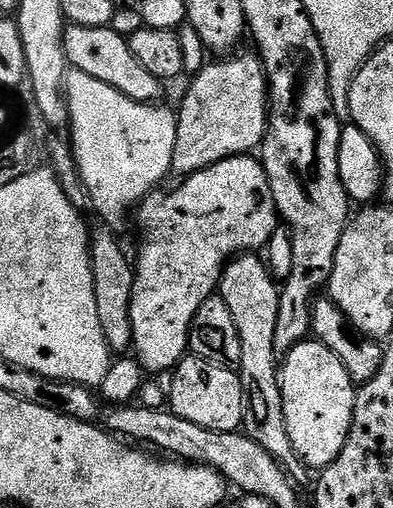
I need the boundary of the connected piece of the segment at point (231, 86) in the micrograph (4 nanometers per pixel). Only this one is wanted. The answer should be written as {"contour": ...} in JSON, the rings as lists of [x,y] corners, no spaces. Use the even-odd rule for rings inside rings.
{"contour":[[[234,53],[222,57],[217,63],[206,64],[192,75],[189,91],[181,102],[177,114],[177,135],[175,136],[175,156],[172,173],[188,176],[196,170],[206,170],[217,162],[234,158],[237,154],[256,151],[265,140],[265,129],[269,126],[269,83],[265,81],[265,70],[256,53]]]}

